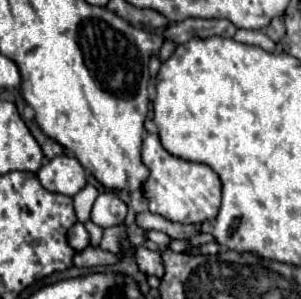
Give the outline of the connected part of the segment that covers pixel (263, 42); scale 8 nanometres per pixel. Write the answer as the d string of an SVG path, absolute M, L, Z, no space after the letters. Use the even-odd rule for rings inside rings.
M237 29L235 41L239 43L245 43L245 45L257 45L265 51L275 51L275 43L263 33L263 31L245 31L245 29Z

